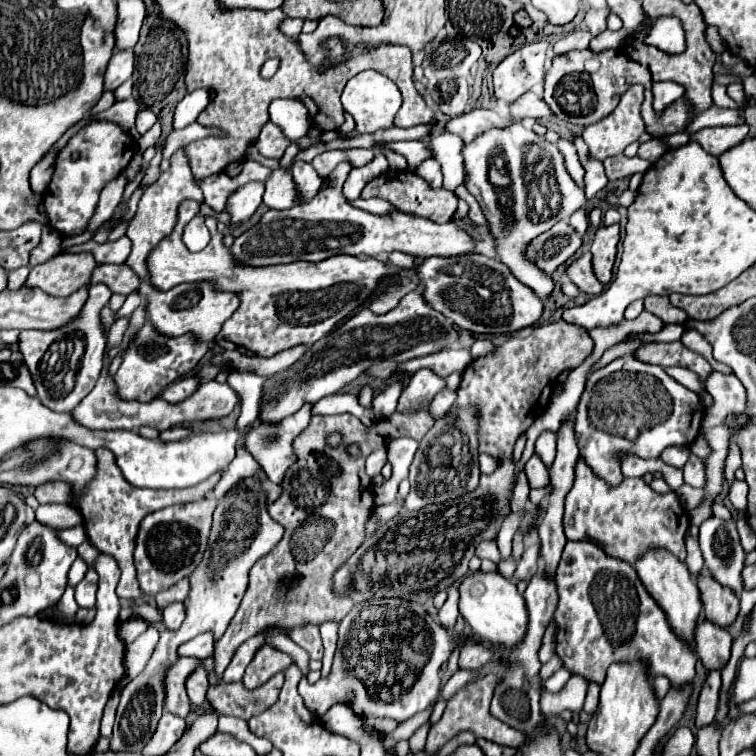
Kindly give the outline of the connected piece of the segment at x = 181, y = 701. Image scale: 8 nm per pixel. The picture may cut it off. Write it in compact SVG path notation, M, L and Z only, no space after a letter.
M180 657L174 667L170 667L170 675L166 677L166 711L172 715L186 717L190 713L190 699L186 695L186 679L194 673L194 669L202 663L196 657Z

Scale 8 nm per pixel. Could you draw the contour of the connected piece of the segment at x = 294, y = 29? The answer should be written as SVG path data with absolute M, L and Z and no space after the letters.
M286 17L282 23L280 23L280 31L291 38L297 38L301 33L302 25L304 21L299 18Z

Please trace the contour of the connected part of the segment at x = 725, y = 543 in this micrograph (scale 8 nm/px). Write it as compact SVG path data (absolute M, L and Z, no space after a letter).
M708 517L700 525L700 549L704 555L706 569L722 583L732 587L736 593L742 589L740 571L744 567L746 553L740 547L734 519L726 521L720 517Z

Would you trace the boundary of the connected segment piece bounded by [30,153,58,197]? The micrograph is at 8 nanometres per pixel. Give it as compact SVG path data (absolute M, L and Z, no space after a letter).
M48 153L48 155L42 157L42 159L36 163L36 167L32 169L30 185L32 185L32 189L38 193L38 197L46 191L46 187L48 187L48 183L50 183L50 177L52 177L52 171L54 171L56 155L58 155L58 153Z

